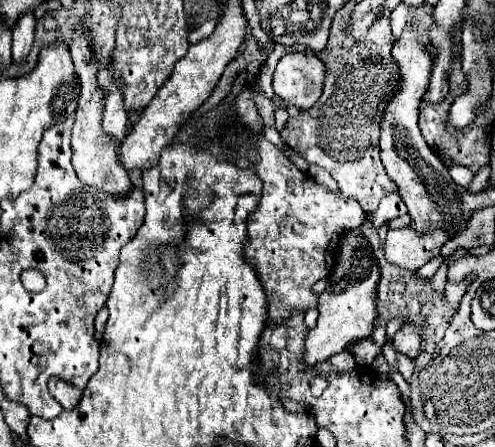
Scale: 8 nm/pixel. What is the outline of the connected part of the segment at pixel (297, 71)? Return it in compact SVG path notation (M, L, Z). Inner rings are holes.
M292 53L292 55L284 55L274 71L274 93L282 103L294 105L296 109L310 109L312 105L316 105L316 101L322 95L322 87L324 87L324 79L326 79L326 67L322 67L322 61L316 55L306 55L306 53Z

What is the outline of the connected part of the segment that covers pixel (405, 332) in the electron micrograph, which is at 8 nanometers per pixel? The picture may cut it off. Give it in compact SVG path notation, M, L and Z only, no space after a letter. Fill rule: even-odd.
M402 327L396 335L394 335L394 347L408 355L408 357L416 357L418 355L418 347L420 347L420 337L418 337L418 329L416 327Z

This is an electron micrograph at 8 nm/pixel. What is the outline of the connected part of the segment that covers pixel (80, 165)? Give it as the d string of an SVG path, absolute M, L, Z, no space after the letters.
M74 35L72 45L70 45L70 55L74 61L74 71L80 79L80 97L78 97L78 109L74 113L74 127L72 127L72 151L74 151L72 165L76 169L78 179L84 185L102 189L104 193L116 199L122 199L132 191L132 183L130 183L128 173L124 173L124 167L116 163L116 151L120 147L120 141L104 139L104 133L100 131L100 89L96 81L98 65L88 47L86 35Z

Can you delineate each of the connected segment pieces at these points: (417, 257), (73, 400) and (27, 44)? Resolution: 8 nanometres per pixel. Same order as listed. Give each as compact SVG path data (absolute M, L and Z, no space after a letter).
M414 227L390 229L384 243L386 261L416 273L432 257L438 257L440 247L448 241L448 233L434 229L428 235L418 235Z
M50 379L48 389L52 393L52 397L60 403L64 410L72 410L78 405L82 391L70 383L64 383L60 379Z
M34 13L22 15L20 23L12 29L12 61L14 63L24 63L32 43L34 43Z

